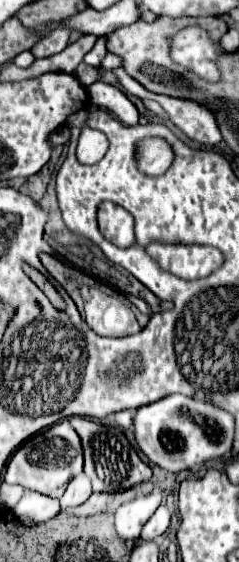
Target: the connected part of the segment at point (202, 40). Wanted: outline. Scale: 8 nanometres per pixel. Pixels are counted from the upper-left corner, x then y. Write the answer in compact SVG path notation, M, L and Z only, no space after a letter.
M187 27L173 37L171 57L179 61L179 65L191 69L193 73L205 77L207 81L217 81L219 71L215 65L217 49L211 45L211 39L201 27Z

